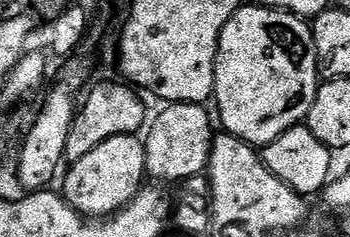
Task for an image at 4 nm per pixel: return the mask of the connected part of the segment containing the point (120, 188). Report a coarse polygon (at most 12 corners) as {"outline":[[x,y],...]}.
{"outline":[[112,137],[65,171],[85,218],[126,207],[146,180],[144,141]]}

